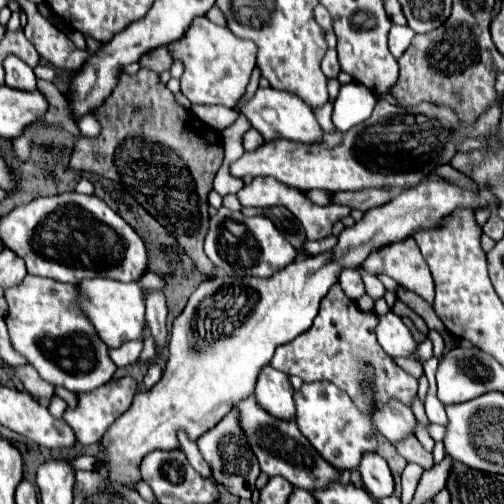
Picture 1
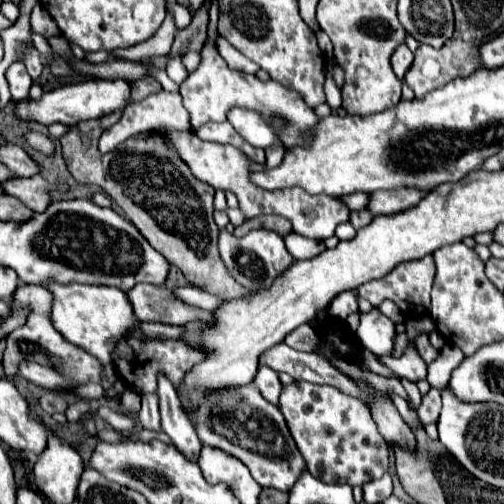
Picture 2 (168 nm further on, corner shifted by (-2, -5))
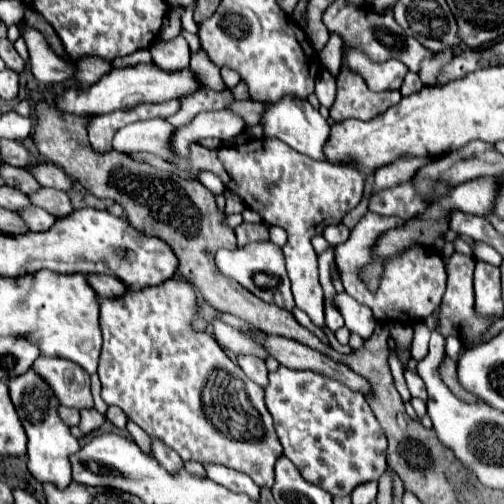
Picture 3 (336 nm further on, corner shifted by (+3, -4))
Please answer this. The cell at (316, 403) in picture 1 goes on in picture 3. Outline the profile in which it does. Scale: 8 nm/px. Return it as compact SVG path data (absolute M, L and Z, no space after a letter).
M278 366L278 370L268 372L264 402L274 420L274 428L284 448L284 456L310 484L318 484L318 488L332 492L332 496L348 496L358 484L378 480L384 474L386 436L360 392L352 392L350 388L346 388L346 384L340 384L340 380L332 380L320 372Z

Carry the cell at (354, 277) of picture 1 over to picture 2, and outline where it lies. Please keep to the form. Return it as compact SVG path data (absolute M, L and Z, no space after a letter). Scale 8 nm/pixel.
M345 291L335 297L335 301L329 305L327 314L333 319L345 321L347 315L359 311L359 303L357 303L357 291Z

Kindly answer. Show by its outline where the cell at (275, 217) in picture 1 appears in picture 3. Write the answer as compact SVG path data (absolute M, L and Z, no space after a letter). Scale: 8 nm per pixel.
M242 222L240 226L236 226L236 238L238 238L240 248L250 242L264 242L268 240L268 224Z

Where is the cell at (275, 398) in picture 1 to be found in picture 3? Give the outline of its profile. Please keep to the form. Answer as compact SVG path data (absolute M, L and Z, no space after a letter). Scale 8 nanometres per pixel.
M238 356L238 366L244 370L244 374L248 378L252 378L252 382L256 382L258 386L266 386L268 384L268 370L264 366L264 360L256 360L254 356Z

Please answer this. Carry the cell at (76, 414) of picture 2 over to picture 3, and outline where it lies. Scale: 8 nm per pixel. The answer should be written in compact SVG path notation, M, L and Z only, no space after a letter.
M92 408L92 410L82 410L80 414L82 414L82 420L80 420L80 430L82 430L84 434L90 434L90 432L98 430L98 428L106 422L106 418L104 418L102 414L98 414L94 408Z

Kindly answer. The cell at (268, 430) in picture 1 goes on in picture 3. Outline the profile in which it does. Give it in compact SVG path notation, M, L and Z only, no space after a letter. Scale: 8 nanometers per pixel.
M170 278L158 286L126 290L120 300L104 300L98 296L98 304L102 330L98 376L102 382L102 400L108 406L122 408L148 436L164 440L184 462L222 464L248 474L258 486L270 488L274 484L274 464L278 456L282 456L282 444L274 430L272 416L264 406L264 390L224 354L210 334L192 328L192 320L198 314L194 288L186 280Z

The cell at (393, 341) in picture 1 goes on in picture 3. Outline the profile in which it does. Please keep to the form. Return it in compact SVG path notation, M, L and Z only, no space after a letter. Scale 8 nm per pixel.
M338 292L334 294L332 298L334 306L338 308L338 312L342 314L344 318L344 324L350 332L356 332L358 336L362 338L368 338L372 332L374 332L374 316L372 316L372 310L364 304L360 304L358 300L354 300L352 296L344 294L344 292Z

